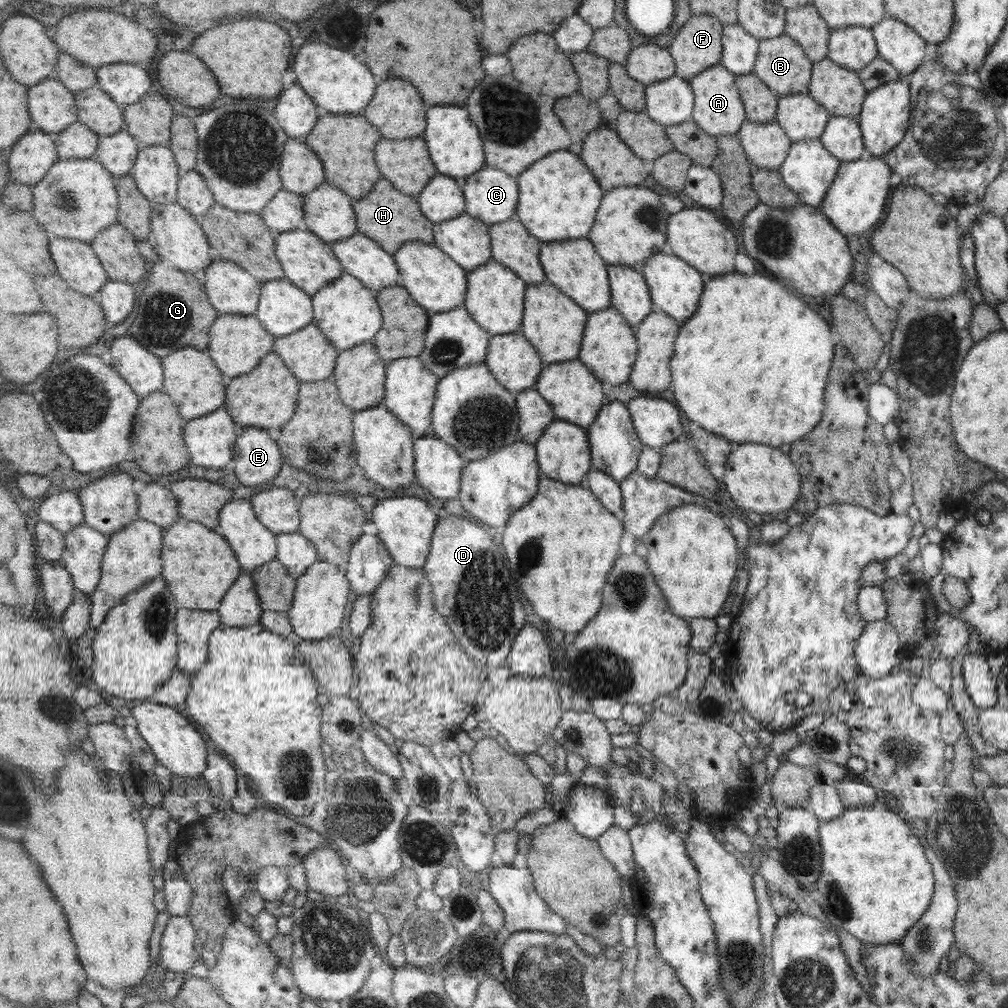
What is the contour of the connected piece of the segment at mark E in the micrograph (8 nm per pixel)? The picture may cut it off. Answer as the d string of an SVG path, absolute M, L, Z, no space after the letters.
M245 428L241 438L237 438L236 446L234 473L245 486L272 482L281 473L281 448L266 429Z

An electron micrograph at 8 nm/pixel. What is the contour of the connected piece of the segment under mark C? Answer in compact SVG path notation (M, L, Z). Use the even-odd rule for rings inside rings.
M486 166L479 173L464 178L462 185L465 198L467 198L466 212L469 215L479 218L489 226L509 221L515 217L516 208L520 202L520 183L513 175L507 174L504 170Z

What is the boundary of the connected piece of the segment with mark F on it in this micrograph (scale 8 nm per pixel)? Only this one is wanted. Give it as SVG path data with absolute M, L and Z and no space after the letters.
M691 16L691 18L677 30L675 40L669 44L668 49L676 61L676 76L691 80L705 70L718 66L724 56L724 23L716 16Z

